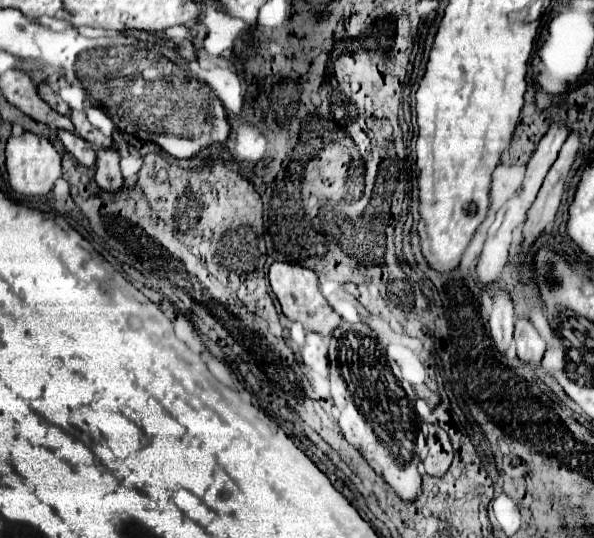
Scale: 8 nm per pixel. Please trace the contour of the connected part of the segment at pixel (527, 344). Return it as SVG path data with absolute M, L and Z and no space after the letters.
M527 318L517 320L517 324L515 324L515 342L517 342L517 356L519 356L521 362L539 364L543 360L545 342Z

